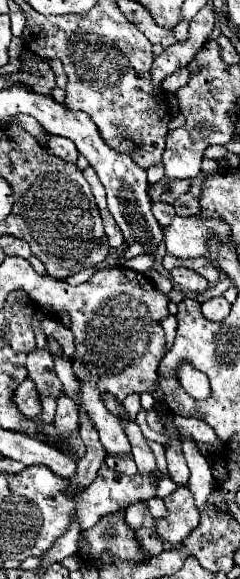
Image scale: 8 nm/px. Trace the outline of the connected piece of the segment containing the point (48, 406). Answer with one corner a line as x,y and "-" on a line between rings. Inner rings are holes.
33,349
29,353
27,363
25,363
29,377
35,381
43,411
41,411
41,425
49,425
55,417
55,403
57,403
57,393
63,391
61,381
57,379
55,367
53,367
53,355
47,349

